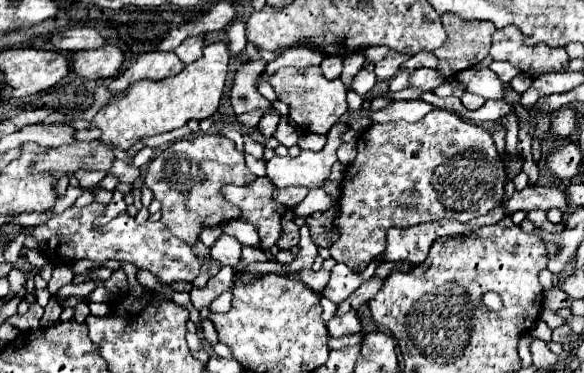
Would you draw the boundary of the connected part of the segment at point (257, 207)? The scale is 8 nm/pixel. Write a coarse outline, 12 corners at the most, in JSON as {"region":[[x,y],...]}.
{"region":[[268,176],[248,186],[224,186],[226,202],[258,228],[260,250],[270,250],[282,230],[284,204],[274,200]]}

